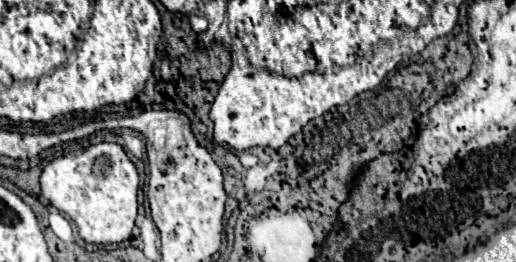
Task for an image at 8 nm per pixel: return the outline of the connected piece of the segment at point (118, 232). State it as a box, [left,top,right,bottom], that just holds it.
[40,142,140,244]

